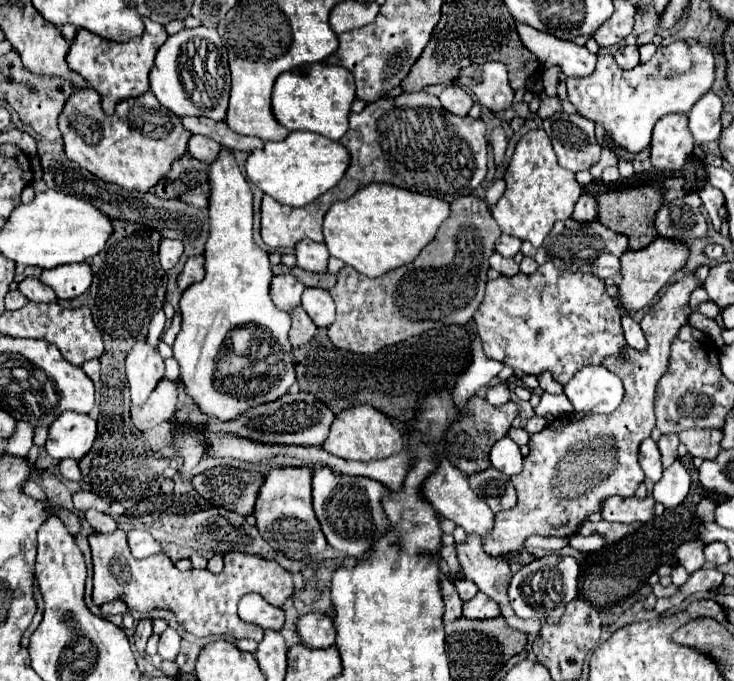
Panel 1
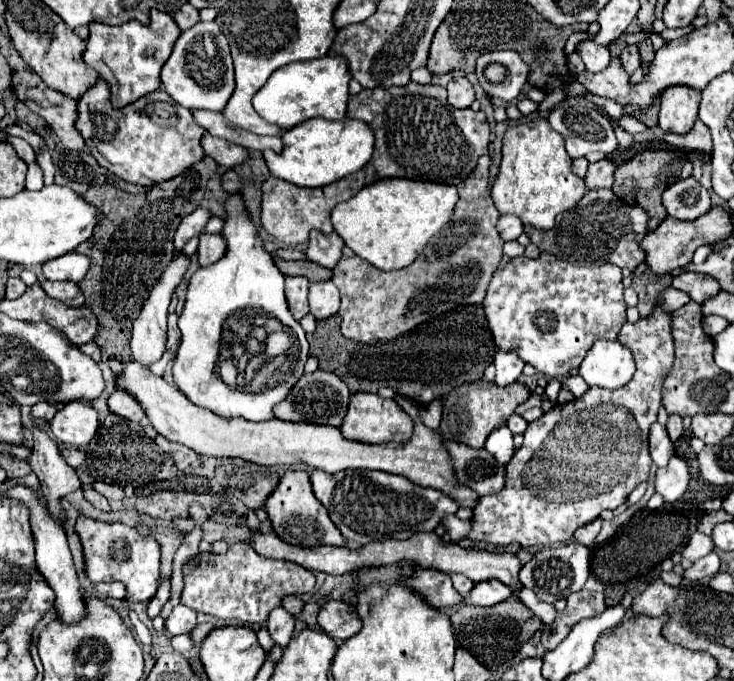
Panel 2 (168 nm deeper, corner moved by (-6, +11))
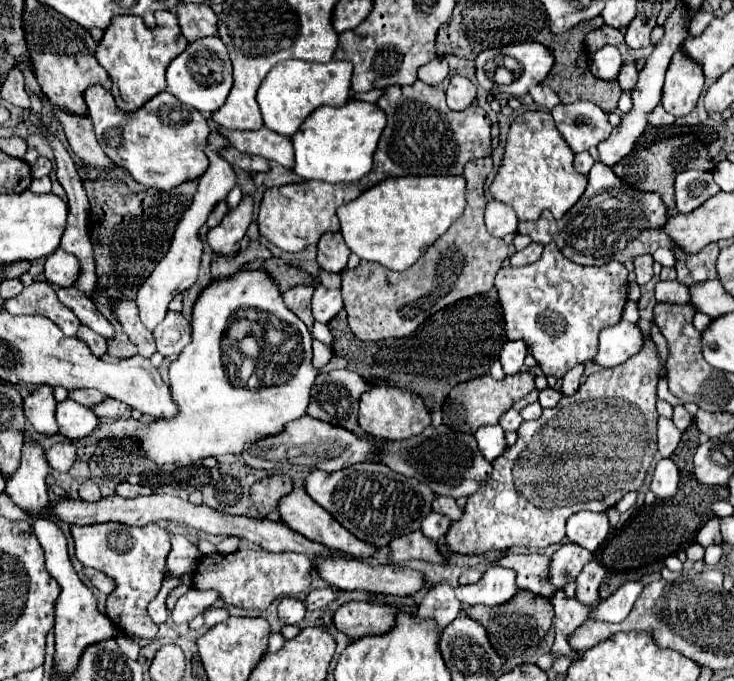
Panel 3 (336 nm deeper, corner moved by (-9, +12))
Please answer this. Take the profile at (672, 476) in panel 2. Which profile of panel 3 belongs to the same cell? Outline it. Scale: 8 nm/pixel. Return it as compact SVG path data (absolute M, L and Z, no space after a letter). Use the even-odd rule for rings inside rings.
M670 458L660 460L656 470L654 470L650 490L658 498L672 498L676 494L676 490L678 490L678 484L680 484L680 470L674 464L674 460L670 460Z

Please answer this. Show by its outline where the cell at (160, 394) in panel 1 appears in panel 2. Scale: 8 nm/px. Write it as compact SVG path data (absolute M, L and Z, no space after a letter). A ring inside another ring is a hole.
M113 391L109 397L107 397L107 409L113 413L113 415L119 415L119 417L125 417L129 421L141 421L145 419L145 413L141 407L137 407L137 401L127 395L125 391Z

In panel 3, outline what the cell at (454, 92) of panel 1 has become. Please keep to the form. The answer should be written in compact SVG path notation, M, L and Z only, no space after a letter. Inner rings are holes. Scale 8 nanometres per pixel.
M452 76L446 90L446 98L452 110L466 110L476 98L476 86L464 76Z

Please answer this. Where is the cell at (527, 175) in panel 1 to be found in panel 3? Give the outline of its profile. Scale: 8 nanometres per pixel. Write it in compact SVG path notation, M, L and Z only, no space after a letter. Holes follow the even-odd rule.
M524 112L520 114L508 132L502 166L490 186L490 194L508 206L512 206L522 222L534 222L544 210L550 210L560 220L584 194L586 176L572 166L574 152L554 126L550 112Z

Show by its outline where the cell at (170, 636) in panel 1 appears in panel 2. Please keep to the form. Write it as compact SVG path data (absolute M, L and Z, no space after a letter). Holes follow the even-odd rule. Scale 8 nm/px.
M177 605L171 615L165 619L165 627L171 635L181 635L181 633L191 633L193 627L197 625L197 611L185 607L185 605Z

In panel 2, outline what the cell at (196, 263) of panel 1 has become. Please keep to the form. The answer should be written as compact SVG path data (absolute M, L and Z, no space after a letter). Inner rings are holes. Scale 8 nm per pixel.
M203 233L199 237L199 251L197 251L201 267L217 263L225 255L225 249L227 249L227 245L225 245L225 239L221 237L221 233L215 233L215 235Z

